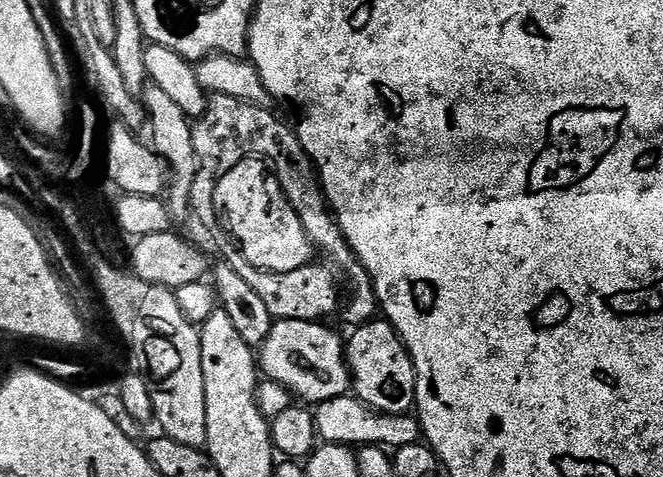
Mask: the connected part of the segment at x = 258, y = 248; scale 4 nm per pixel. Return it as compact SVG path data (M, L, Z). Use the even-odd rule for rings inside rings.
M244 157L223 175L215 187L214 206L224 231L232 237L250 266L274 274L286 274L309 267L318 255L306 226L302 226L297 212L285 198L281 184L267 161L259 157Z

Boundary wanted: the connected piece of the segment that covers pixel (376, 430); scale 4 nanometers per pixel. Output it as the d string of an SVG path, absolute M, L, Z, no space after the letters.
M349 394L336 399L328 399L317 405L314 410L317 435L321 441L329 444L346 444L349 446L367 446L379 444L392 450L406 445L419 443L422 438L419 419L412 414L386 415L375 412L368 405Z

